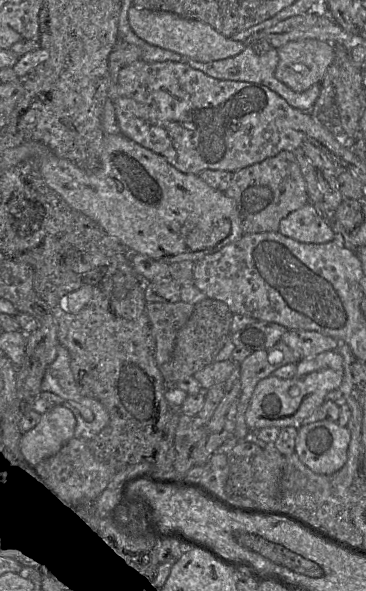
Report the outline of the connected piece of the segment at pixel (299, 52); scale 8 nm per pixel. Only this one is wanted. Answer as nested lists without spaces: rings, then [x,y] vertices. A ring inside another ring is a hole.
[[[316,39],[291,41],[277,49],[279,62],[275,77],[291,90],[301,93],[315,84],[321,83],[328,67],[334,62],[334,45]]]

